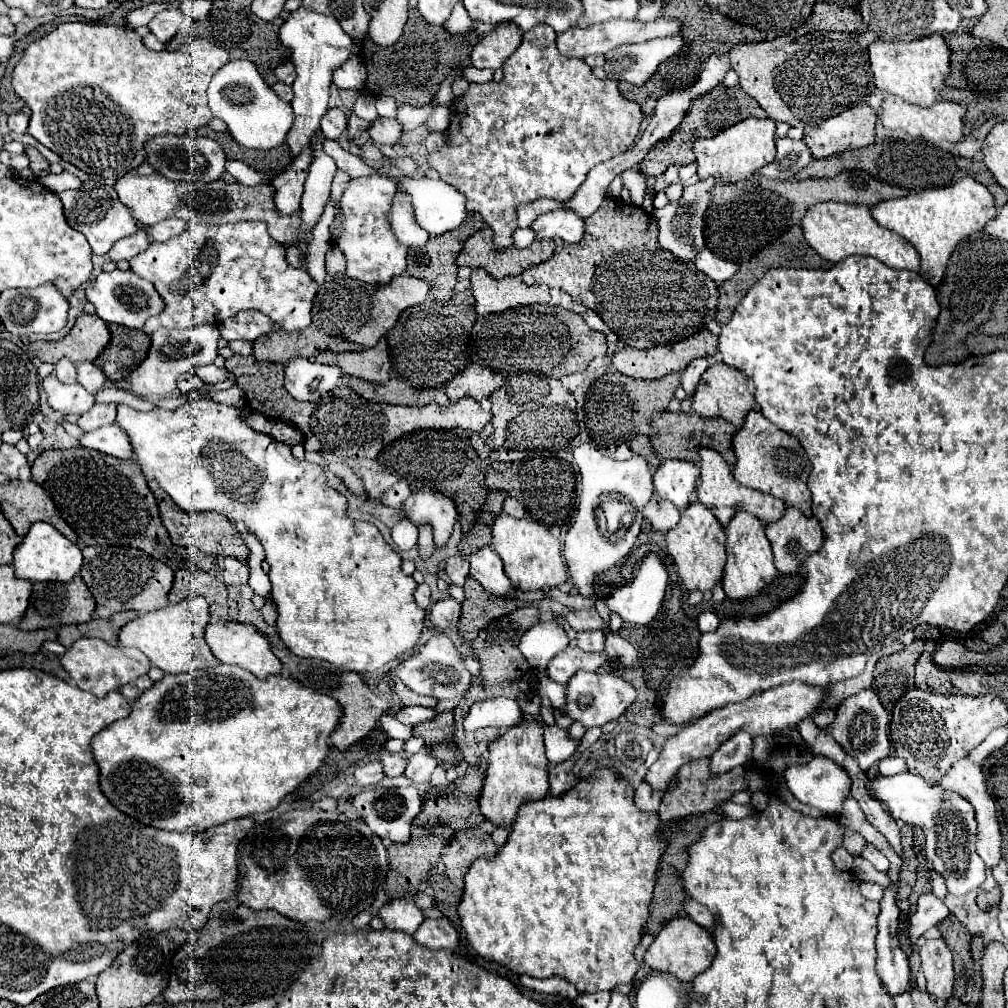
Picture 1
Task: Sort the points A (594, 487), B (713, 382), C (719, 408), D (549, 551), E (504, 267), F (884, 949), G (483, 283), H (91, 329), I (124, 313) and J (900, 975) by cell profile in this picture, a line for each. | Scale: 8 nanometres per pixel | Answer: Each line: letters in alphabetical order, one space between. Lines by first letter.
A
B C
D
E
F J
G
H
I

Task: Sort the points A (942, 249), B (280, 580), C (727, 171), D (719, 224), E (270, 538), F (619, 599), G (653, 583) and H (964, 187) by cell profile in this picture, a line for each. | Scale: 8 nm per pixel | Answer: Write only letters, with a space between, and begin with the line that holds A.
A H
B E
C
D
F G

